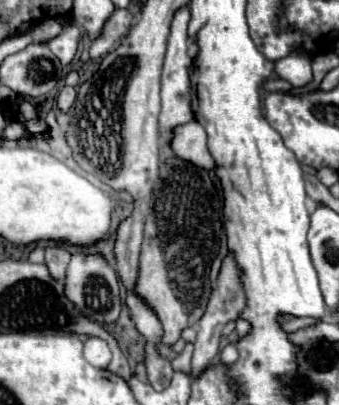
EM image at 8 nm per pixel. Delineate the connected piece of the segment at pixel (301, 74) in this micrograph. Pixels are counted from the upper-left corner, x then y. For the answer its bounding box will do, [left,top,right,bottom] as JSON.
[276,52,312,86]

